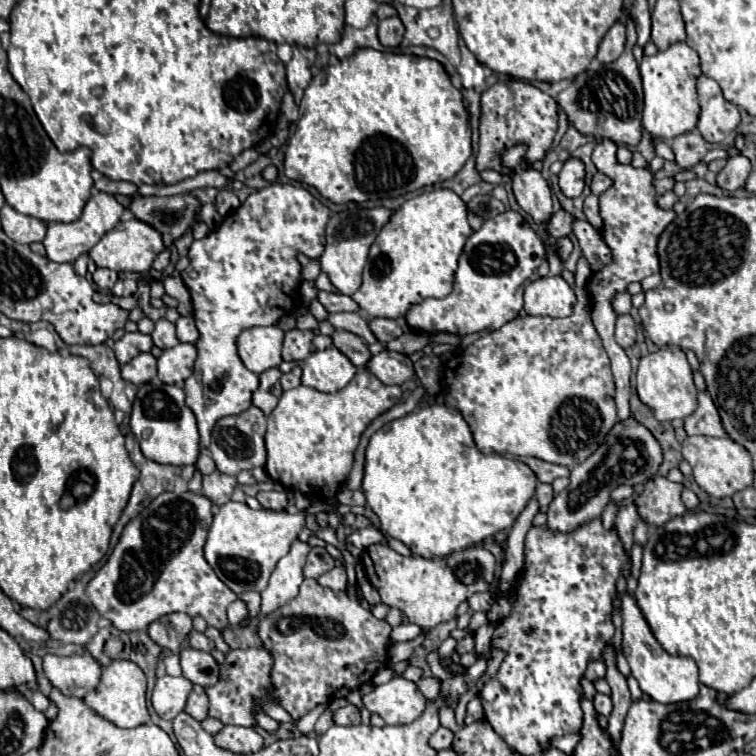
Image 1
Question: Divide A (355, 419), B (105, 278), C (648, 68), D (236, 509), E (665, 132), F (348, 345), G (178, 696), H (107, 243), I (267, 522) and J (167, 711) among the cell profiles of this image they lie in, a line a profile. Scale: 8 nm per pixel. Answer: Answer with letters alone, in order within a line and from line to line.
A
B
C E
D I
F
G J
H

